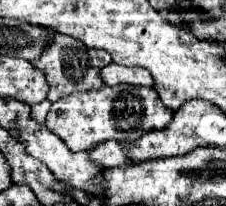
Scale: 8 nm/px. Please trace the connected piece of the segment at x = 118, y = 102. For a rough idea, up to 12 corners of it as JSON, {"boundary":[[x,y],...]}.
{"boundary":[[106,87],[52,103],[46,127],[88,151],[136,141],[174,113],[152,87]]}

